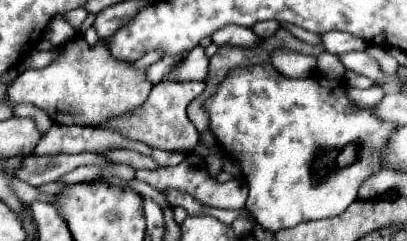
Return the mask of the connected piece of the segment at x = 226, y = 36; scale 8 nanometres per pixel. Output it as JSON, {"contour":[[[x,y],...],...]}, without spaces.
{"contour":[[[224,26],[220,30],[216,30],[216,34],[212,34],[212,42],[222,46],[222,44],[232,44],[232,46],[256,46],[258,44],[258,36],[252,34],[250,28],[244,26]]]}

